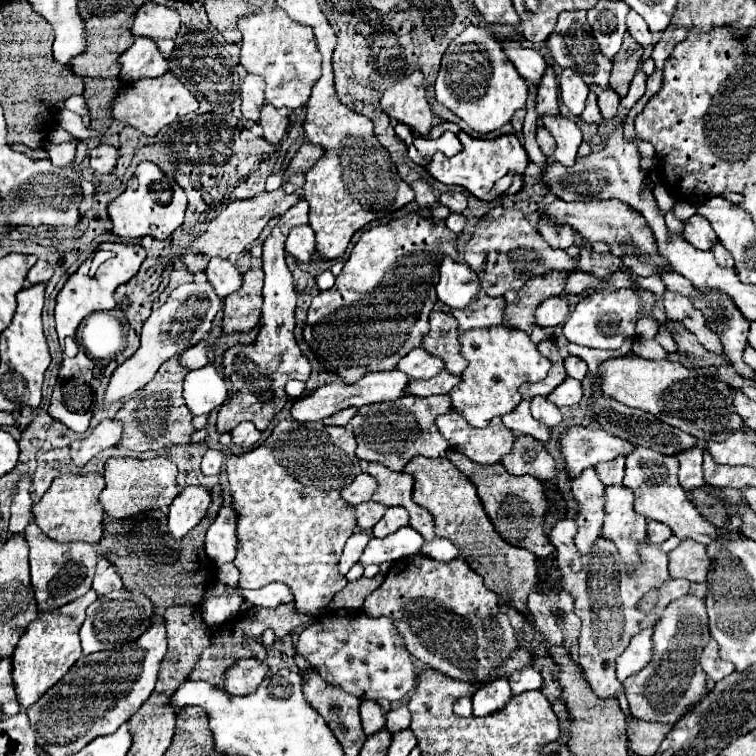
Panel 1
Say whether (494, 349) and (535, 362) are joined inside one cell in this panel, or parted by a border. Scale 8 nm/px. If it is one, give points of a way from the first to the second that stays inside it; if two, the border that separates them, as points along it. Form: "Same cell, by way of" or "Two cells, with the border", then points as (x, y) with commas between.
Same cell, by way of (514, 351)

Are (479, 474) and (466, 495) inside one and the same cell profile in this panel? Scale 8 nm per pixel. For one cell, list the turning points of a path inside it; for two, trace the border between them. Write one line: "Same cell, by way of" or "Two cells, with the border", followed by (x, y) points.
Two cells, with the border (446, 456), (476, 487), (484, 510), (490, 522), (494, 525), (496, 532), (508, 544), (525, 549)

